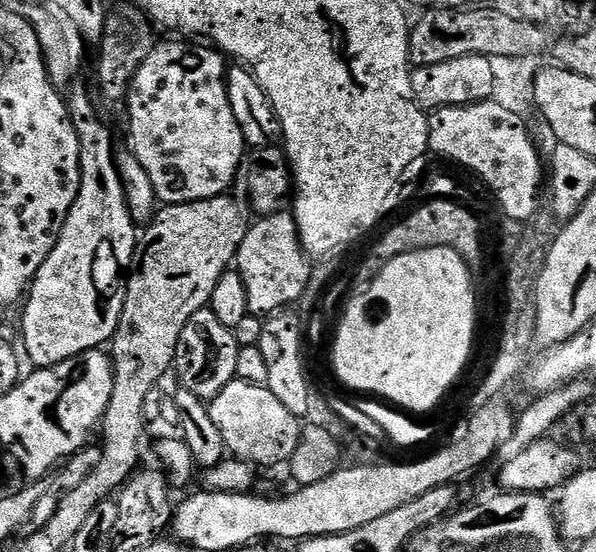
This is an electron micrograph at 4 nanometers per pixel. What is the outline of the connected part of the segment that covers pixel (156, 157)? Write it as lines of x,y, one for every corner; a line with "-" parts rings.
184,41
188,43
162,43
157,42
153,51
149,54
141,67
138,69
136,76
132,79
132,84
128,89
126,98
126,106
128,105
128,117
132,121
132,137
136,141
134,154
140,159
145,167
153,187
156,190
157,200
161,204
171,205
173,203
193,203
194,201
202,201
203,199
213,199
219,195
227,195
233,190
232,182
241,174
242,168
246,163
246,144
244,134
238,125
238,117
234,117
234,109
230,105
230,97
228,96
228,80
226,78
226,62
225,56
219,50
213,49
211,46
199,47
199,42

